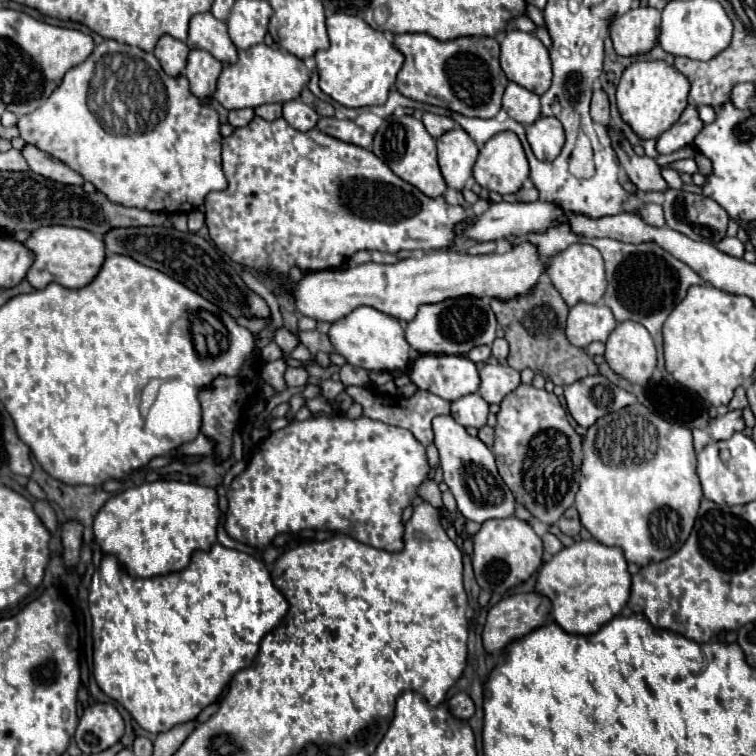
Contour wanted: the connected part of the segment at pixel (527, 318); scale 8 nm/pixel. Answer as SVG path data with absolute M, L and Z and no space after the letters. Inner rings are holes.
M542 275L538 279L538 283L526 295L520 295L520 297L508 299L508 301L500 301L500 299L492 297L490 305L496 313L498 323L502 325L502 329L506 333L506 341L510 343L508 365L514 367L516 371L522 371L528 367L528 369L552 379L554 385L562 385L562 387L598 373L596 363L586 355L586 351L576 349L574 345L568 343L568 339L564 335L568 305L546 275Z

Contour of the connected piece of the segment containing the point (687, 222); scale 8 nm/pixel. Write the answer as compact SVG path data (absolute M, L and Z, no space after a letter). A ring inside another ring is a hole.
M668 189L664 193L662 207L666 225L694 241L718 245L726 237L730 217L710 197L680 189Z

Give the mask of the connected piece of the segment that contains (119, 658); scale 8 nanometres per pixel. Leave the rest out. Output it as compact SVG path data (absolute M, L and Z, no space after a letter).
M220 543L212 545L208 553L196 551L194 561L184 571L150 579L122 577L120 561L114 555L104 555L89 591L89 610L94 619L93 677L108 697L124 705L136 723L152 735L194 719L206 705L216 701L232 675L252 665L262 637L280 625L288 611L288 603L272 585L266 565L248 553L226 549Z

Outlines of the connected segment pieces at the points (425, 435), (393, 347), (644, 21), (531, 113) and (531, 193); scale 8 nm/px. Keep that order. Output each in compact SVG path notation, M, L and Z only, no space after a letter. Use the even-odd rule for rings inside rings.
M346 387L346 393L364 407L364 415L388 425L398 425L404 429L410 429L414 433L414 437L422 443L428 445L432 443L432 419L436 415L448 415L450 413L450 403L444 401L438 395L432 395L428 391L418 391L416 395L408 397L408 399L394 399L394 401L382 401L378 395L370 393L366 387Z
M358 307L346 317L332 323L328 337L336 349L350 365L364 367L368 371L406 371L410 363L410 345L404 339L404 329L400 321L392 315L380 313L374 307Z
M652 7L630 9L610 23L610 37L618 55L642 55L650 51L658 39L660 11Z
M508 83L504 91L502 109L518 123L532 125L540 117L540 97L518 83Z
M526 185L522 187L518 193L512 193L512 195L504 195L504 201L536 201L538 199L538 189L532 187L532 185Z

